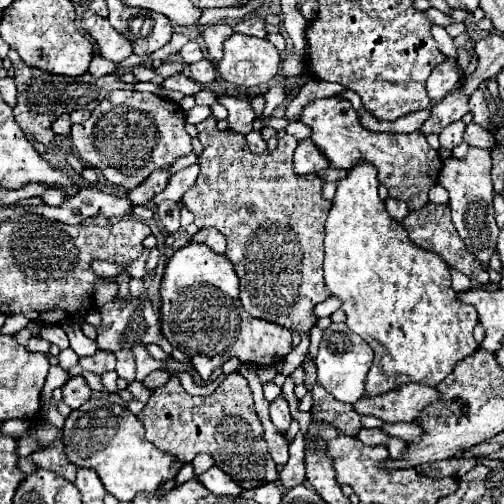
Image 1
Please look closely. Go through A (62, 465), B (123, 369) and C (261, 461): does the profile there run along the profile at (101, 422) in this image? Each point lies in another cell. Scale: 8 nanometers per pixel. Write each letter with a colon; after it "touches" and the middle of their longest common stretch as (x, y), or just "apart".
A: touches (65, 453)
B: apart
C: touches (155, 445)

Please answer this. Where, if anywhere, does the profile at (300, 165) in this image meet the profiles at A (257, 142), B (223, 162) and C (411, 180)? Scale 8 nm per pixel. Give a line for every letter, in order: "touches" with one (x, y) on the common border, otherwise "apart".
A: apart
B: touches (293, 168)
C: touches (321, 151)

